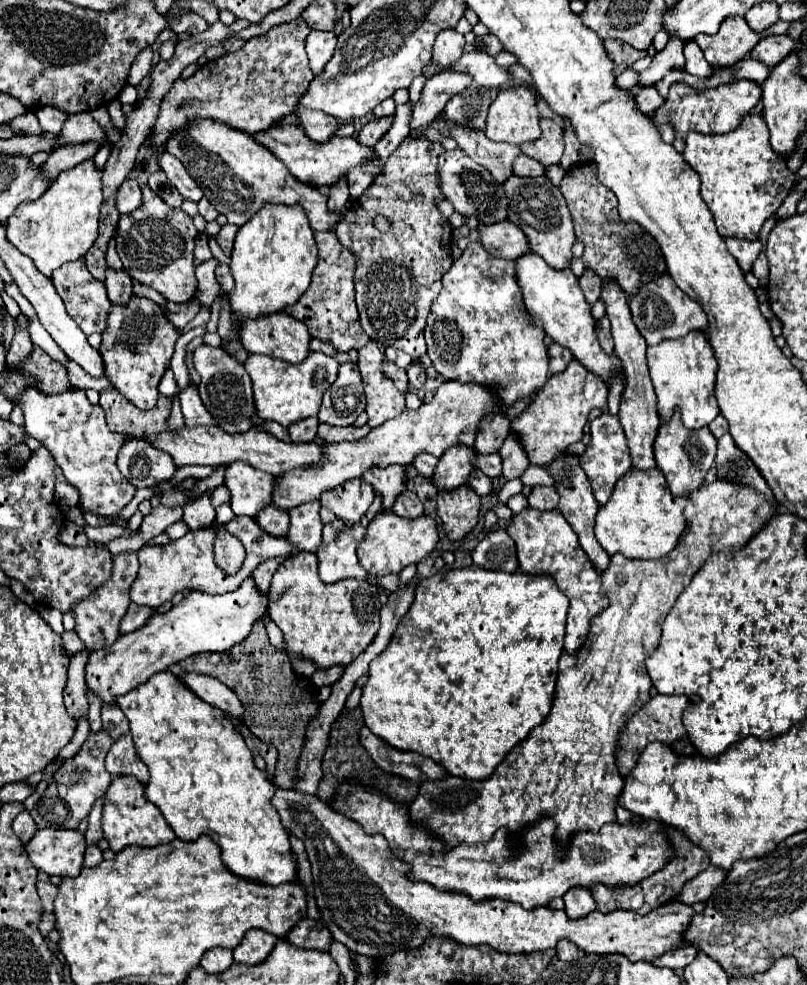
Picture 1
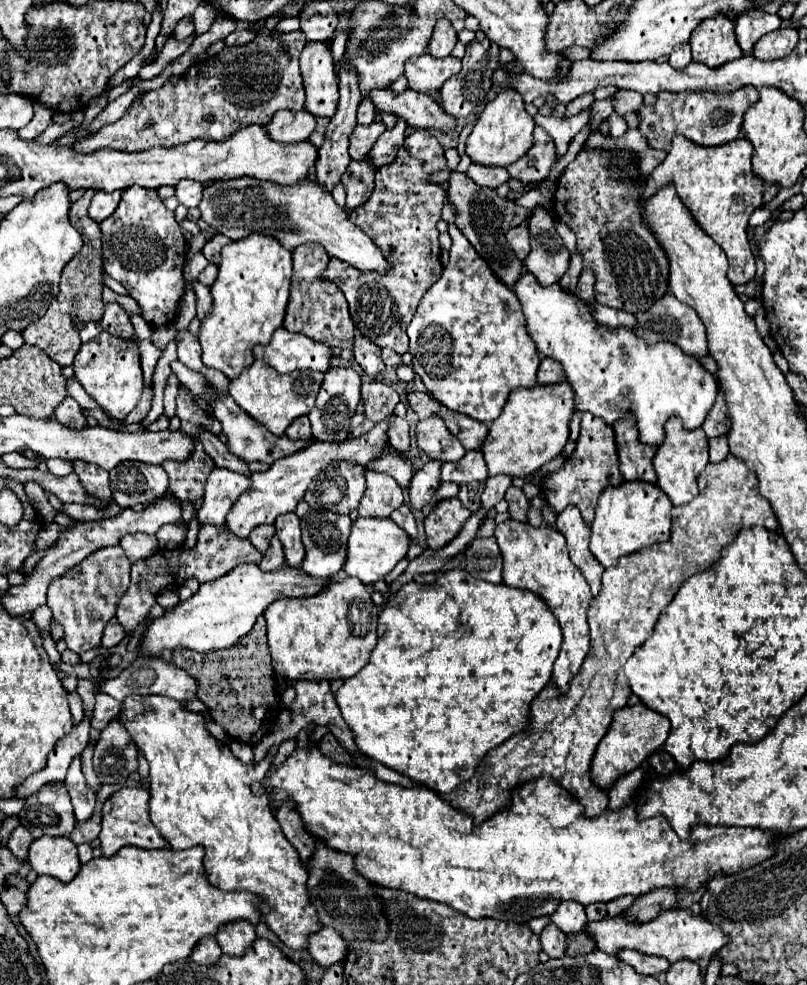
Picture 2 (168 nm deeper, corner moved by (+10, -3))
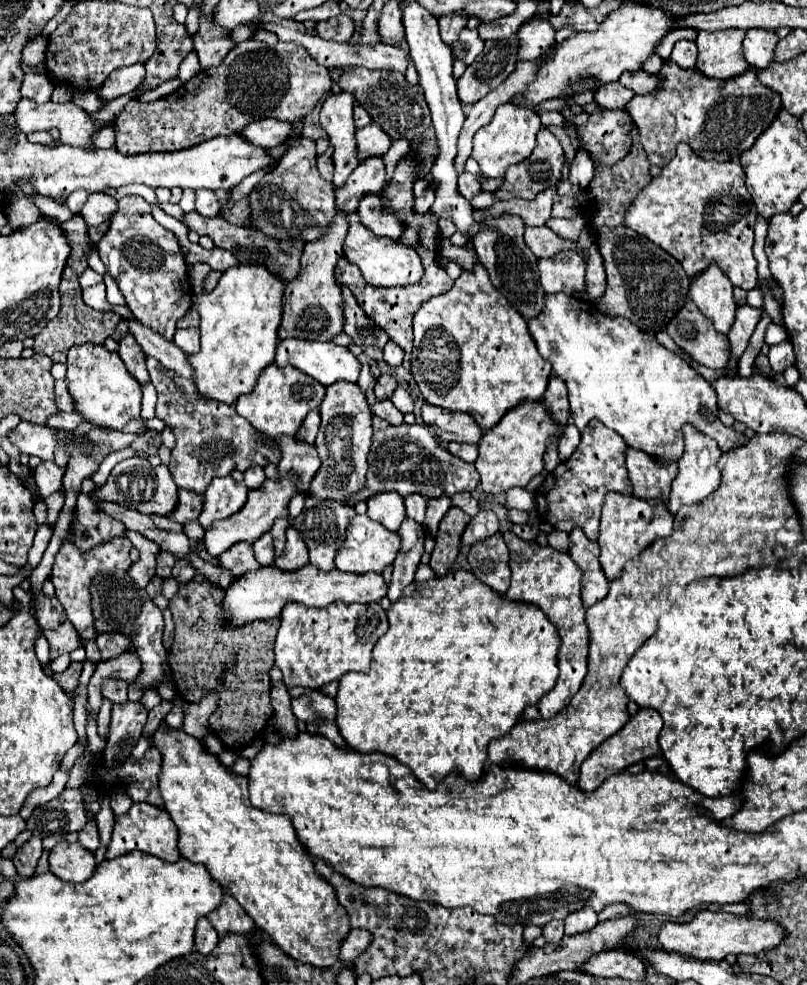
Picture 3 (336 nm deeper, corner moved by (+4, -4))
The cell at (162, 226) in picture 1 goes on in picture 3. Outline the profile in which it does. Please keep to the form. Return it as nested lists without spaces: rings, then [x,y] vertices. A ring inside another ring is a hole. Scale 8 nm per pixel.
[[[127,195],[111,219],[107,233],[97,243],[107,273],[117,281],[125,301],[137,321],[171,339],[177,321],[193,305],[193,291],[187,279],[187,263],[177,235],[159,225],[151,215],[151,205],[139,195]]]

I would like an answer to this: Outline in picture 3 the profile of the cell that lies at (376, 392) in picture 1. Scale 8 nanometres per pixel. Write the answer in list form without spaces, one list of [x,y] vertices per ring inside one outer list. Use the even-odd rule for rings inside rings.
[[[383,375],[377,379],[377,385],[375,385],[375,395],[377,395],[377,401],[385,401],[385,399],[391,399],[391,393],[397,389],[397,381],[391,379],[389,375]]]

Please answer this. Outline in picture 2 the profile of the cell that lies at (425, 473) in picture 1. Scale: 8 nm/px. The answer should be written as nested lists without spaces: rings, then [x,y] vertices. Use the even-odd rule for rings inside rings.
[[[395,414],[389,416],[389,432],[387,432],[387,436],[389,436],[389,444],[393,448],[407,454],[411,438],[409,438],[409,422],[405,418],[399,418]]]

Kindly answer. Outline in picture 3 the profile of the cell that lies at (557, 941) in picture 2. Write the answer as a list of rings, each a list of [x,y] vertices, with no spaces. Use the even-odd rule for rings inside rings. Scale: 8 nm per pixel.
[[[549,921],[543,927],[543,937],[547,939],[547,943],[559,945],[559,941],[563,939],[563,921]]]

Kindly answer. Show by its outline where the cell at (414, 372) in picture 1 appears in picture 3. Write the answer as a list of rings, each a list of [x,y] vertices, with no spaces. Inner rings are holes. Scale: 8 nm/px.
[[[423,403],[421,417],[425,425],[433,427],[435,435],[445,443],[449,441],[477,443],[483,435],[479,425],[475,425],[475,419],[467,417],[467,413],[447,413],[447,409],[439,409],[435,405]]]

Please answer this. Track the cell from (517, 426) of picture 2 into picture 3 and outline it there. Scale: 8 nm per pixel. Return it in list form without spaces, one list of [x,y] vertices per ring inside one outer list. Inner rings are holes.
[[[521,401],[503,415],[503,421],[483,433],[475,467],[481,475],[481,487],[487,493],[503,493],[511,487],[525,487],[543,471],[543,455],[553,437],[563,437],[563,425],[553,419],[543,401]]]

